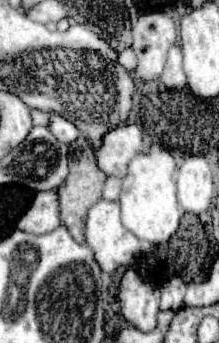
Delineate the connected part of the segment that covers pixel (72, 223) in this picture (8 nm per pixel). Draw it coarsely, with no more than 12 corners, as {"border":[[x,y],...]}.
{"border":[[84,137],[70,145],[60,219],[84,243],[88,209],[106,175]]}

